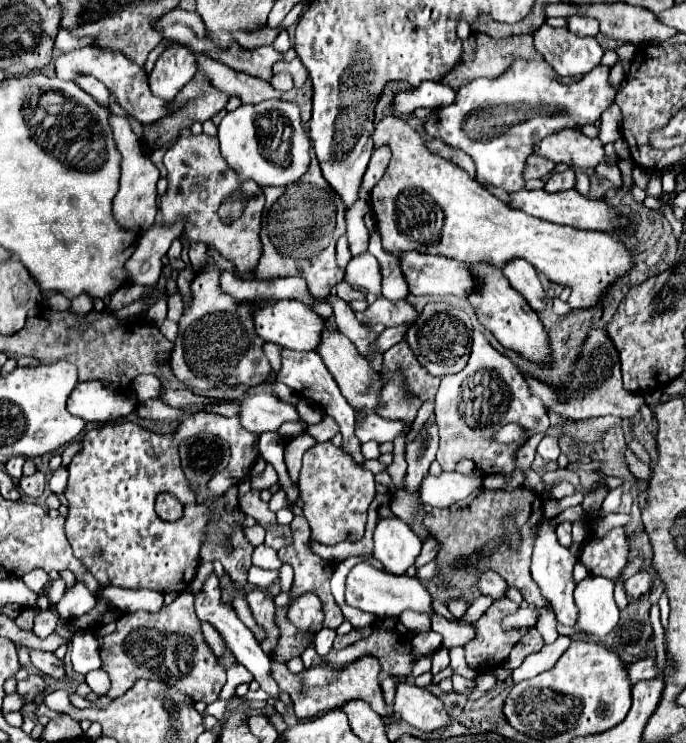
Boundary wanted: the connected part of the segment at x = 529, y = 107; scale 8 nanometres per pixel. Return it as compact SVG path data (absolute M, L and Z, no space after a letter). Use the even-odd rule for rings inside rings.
M517 61L505 75L497 79L473 79L473 83L457 89L457 99L453 105L431 113L431 117L425 121L427 137L441 139L451 147L469 153L477 165L479 183L489 183L505 191L517 191L525 185L521 173L525 159L533 153L533 143L565 127L583 127L587 123L595 123L601 117L601 111L609 107L615 97L615 91L609 85L609 67L599 65L581 81L575 81L571 85L561 85L555 75L557 73L547 61Z

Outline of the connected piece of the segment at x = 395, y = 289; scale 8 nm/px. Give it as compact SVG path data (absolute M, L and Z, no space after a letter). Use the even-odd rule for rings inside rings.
M365 215L365 227L371 233L369 239L369 253L377 257L379 265L381 265L381 275L383 275L383 297L387 297L389 301L397 301L397 299L405 299L409 295L407 291L407 283L403 279L403 273L399 269L399 261L395 255L389 255L383 247L381 247L381 235L377 235L377 225L373 215Z

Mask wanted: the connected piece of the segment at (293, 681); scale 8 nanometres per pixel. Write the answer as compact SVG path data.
M365 655L359 657L353 663L341 665L339 669L329 669L329 665L325 661L317 661L313 663L309 669L303 669L301 673L291 673L285 663L277 663L273 661L271 665L271 675L279 685L281 691L285 691L291 701L293 701L293 711L297 715L297 719L313 719L319 713L327 713L331 709L339 709L345 701L351 699L363 699L371 705L373 711L377 711L379 715L385 717L385 723L389 721L389 711L387 705L383 701L381 695L381 687L379 687L379 661L373 655Z

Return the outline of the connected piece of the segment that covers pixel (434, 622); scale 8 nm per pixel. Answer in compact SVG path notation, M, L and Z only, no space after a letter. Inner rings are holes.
M433 615L431 617L431 629L443 635L443 647L447 647L447 649L465 645L475 635L473 625L457 625L457 623L445 619L443 615Z

